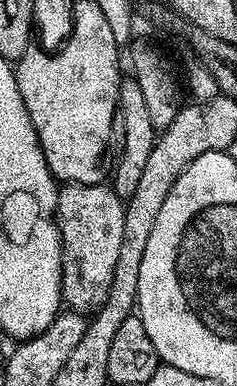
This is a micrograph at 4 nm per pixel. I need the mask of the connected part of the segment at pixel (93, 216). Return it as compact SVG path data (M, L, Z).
M65 183L57 195L55 220L61 235L61 295L70 310L82 315L92 314L101 308L111 287L111 275L115 275L115 263L119 259L119 246L123 243L123 219L125 207L122 198L105 183L100 185L74 185Z

